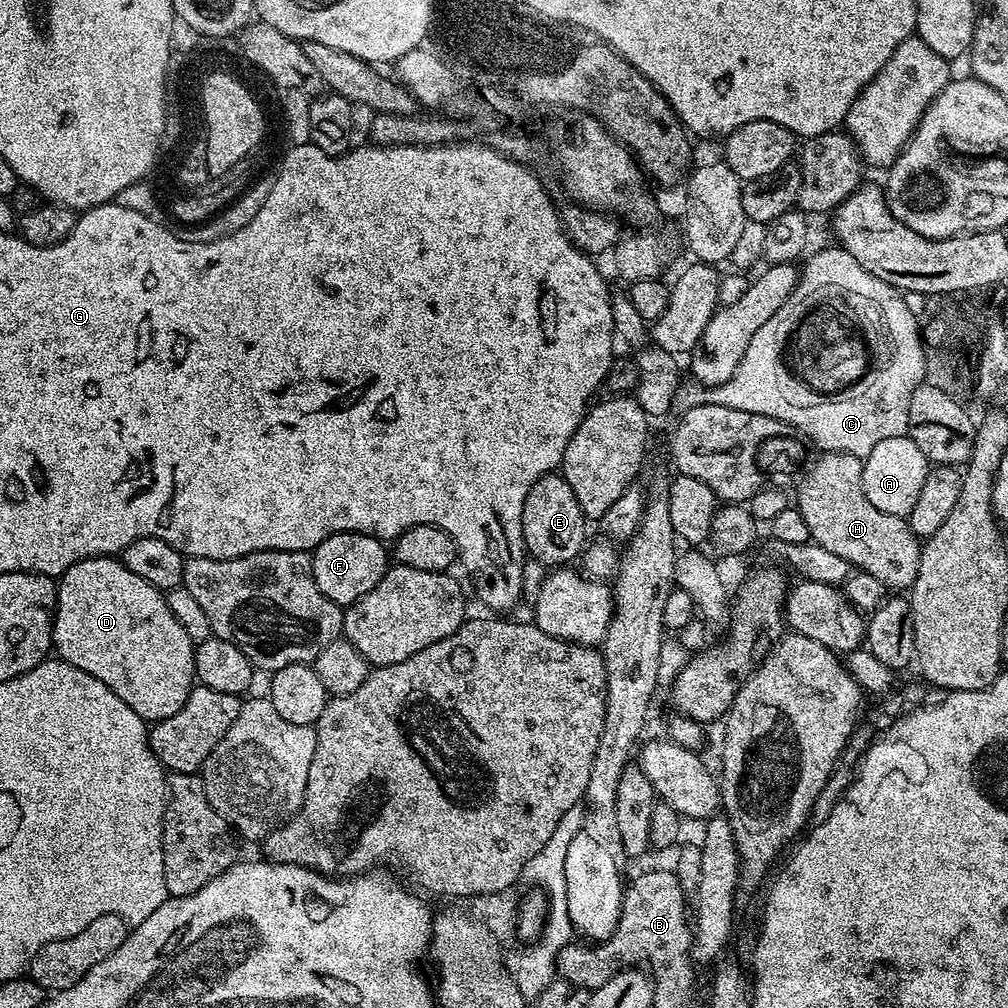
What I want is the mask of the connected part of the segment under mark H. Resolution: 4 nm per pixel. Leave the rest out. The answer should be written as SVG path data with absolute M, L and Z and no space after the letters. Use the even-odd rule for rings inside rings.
M825 452L817 457L812 469L808 473L803 473L805 476L800 484L800 493L794 496L795 507L800 509L802 518L806 518L809 537L826 550L845 558L855 569L873 574L878 582L882 582L885 589L892 592L909 591L917 580L922 544L919 537L914 535L907 519L882 512L866 498L863 484L864 460L861 457L845 452Z

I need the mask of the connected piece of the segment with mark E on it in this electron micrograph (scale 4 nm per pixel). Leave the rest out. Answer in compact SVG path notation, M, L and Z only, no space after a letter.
M563 475L543 476L534 482L522 510L524 547L531 559L539 560L545 566L571 565L572 559L576 555L577 559L586 548L584 524L586 517L582 506L578 506L578 498L574 498L574 490L570 490L570 482L566 482Z

